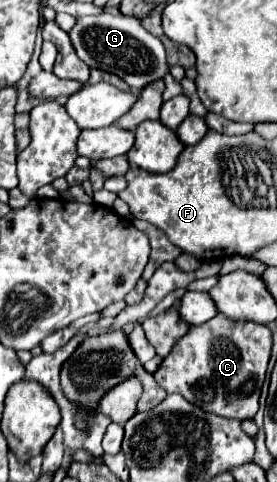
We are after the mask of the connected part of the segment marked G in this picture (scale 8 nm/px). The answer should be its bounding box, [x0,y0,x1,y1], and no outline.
[69,16,169,90]

